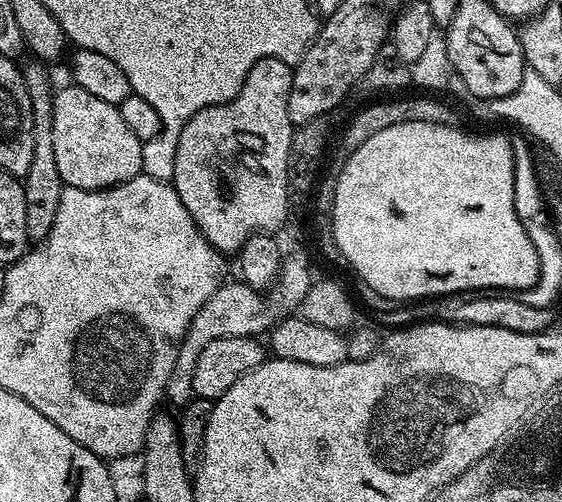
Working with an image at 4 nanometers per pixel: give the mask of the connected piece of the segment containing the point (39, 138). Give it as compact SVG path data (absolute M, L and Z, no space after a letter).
M31 62L35 64L23 64L21 71L25 90L29 94L29 102L33 110L33 162L29 170L21 178L23 193L25 194L25 230L28 241L42 242L47 239L49 230L53 230L53 221L57 218L57 206L61 206L61 194L65 187L61 178L61 170L57 170L57 158L53 154L53 98L56 89L51 88L51 76L47 73L48 65L43 62Z

